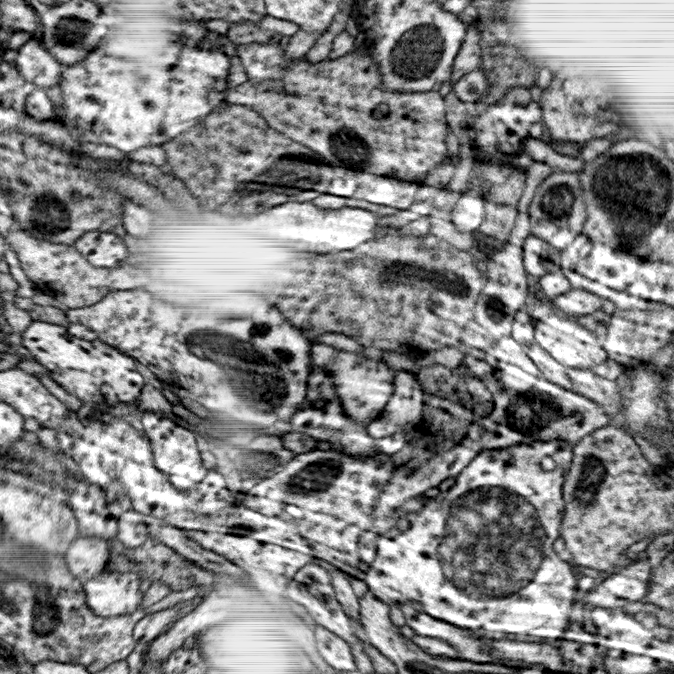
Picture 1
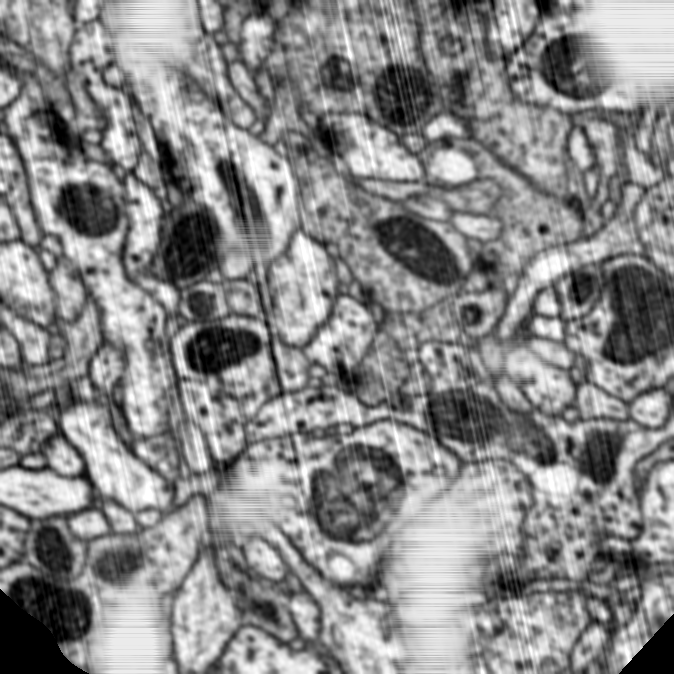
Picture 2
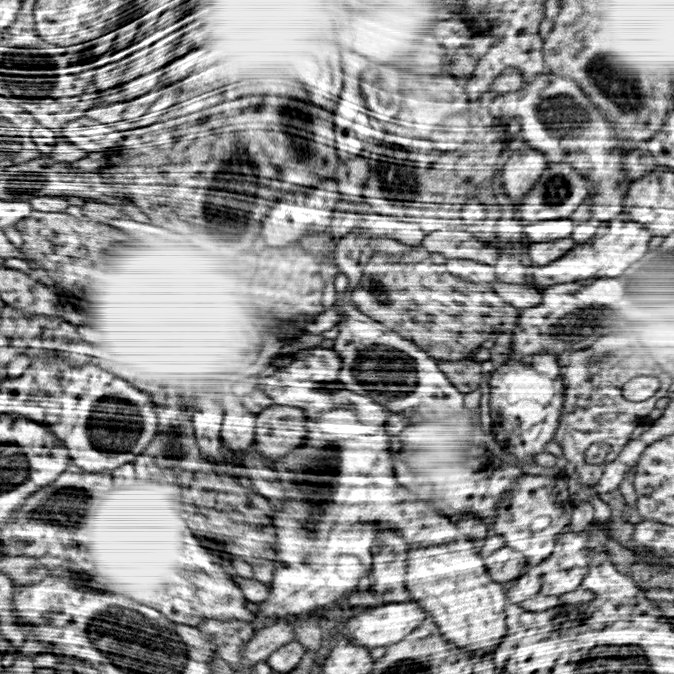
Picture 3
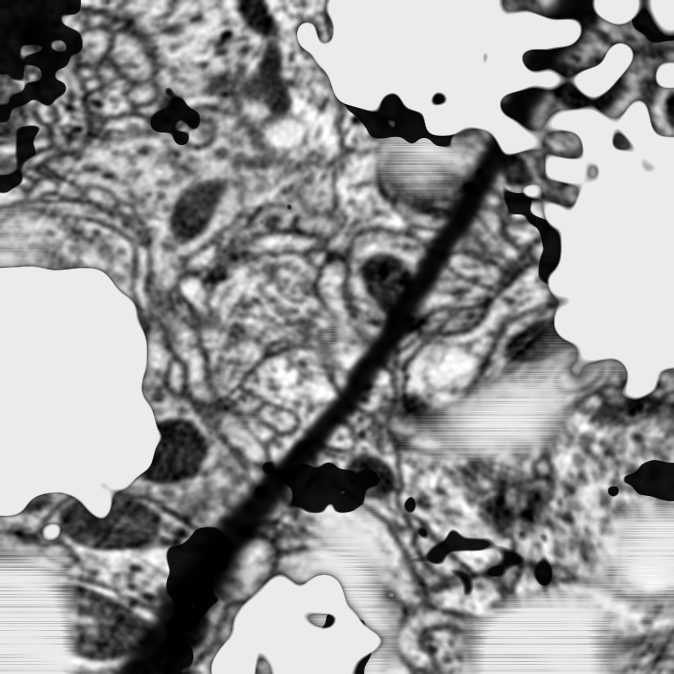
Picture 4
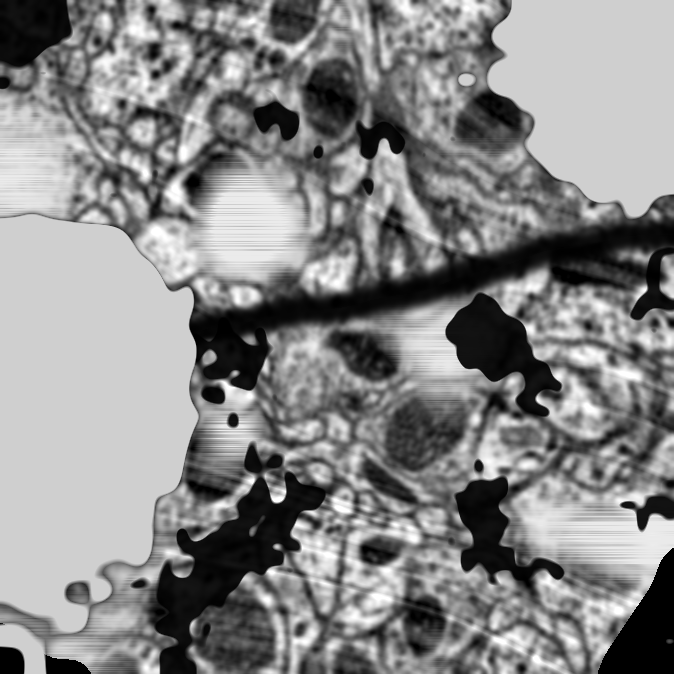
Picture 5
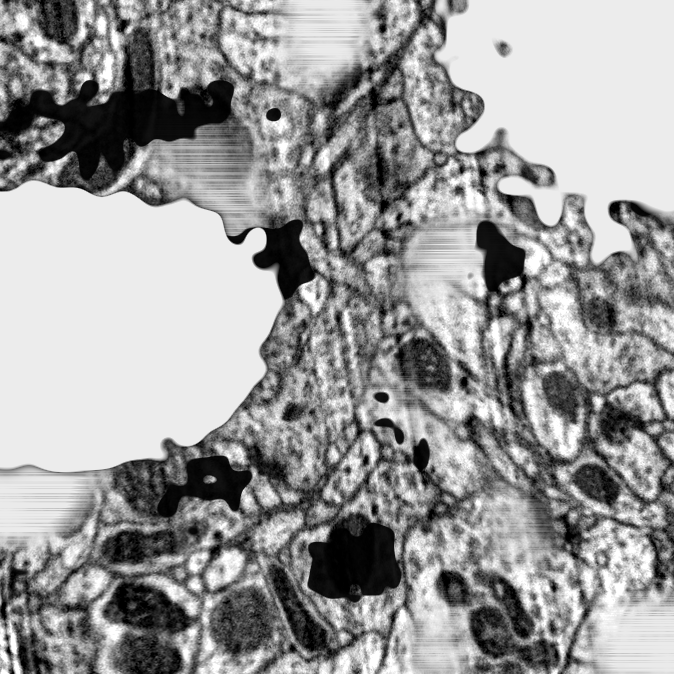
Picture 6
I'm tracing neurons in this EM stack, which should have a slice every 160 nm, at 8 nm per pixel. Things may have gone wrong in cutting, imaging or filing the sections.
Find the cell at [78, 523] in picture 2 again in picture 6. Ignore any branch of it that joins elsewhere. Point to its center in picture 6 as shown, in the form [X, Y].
[500, 328]

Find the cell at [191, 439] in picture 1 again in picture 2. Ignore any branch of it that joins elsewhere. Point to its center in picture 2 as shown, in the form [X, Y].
[144, 210]

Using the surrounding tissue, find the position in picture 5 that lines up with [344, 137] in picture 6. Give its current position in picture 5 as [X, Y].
[370, 66]

